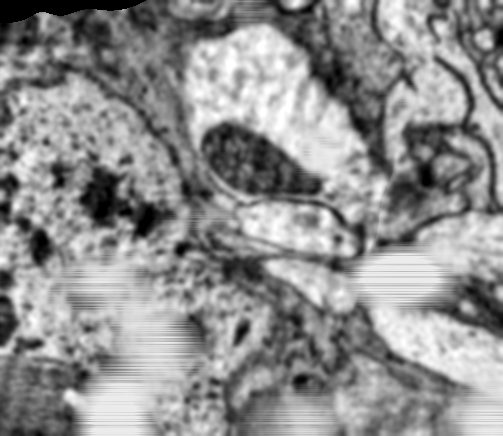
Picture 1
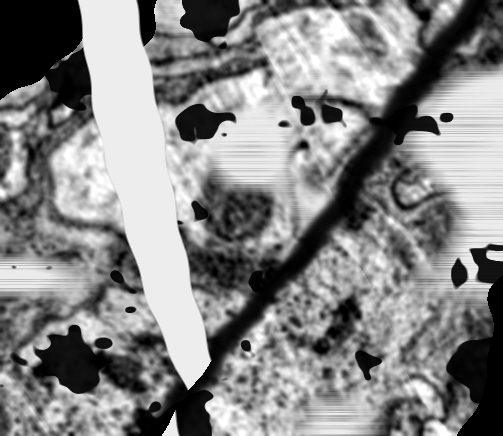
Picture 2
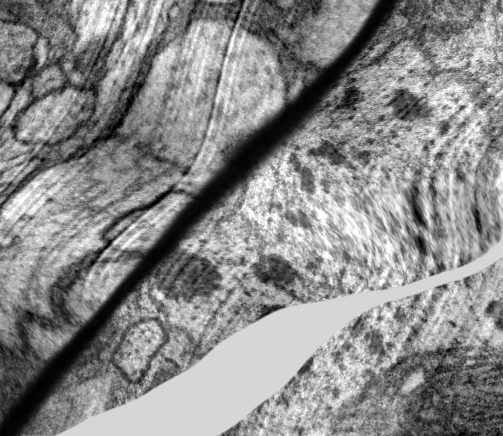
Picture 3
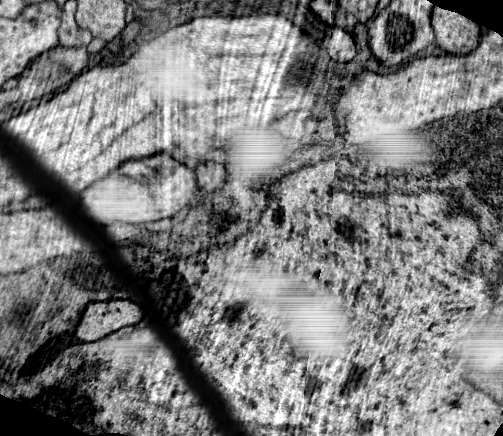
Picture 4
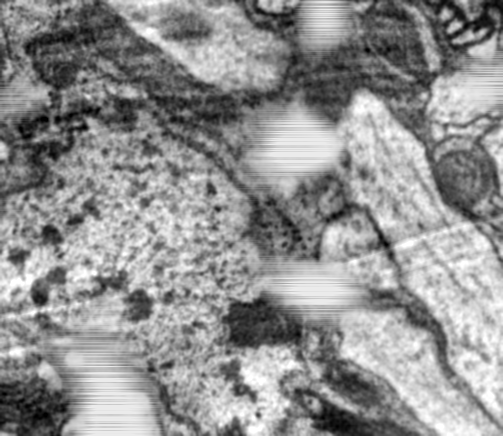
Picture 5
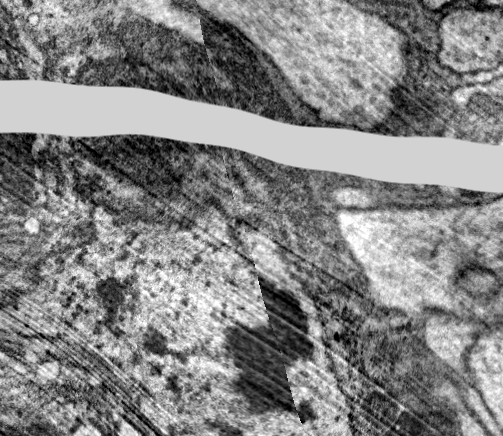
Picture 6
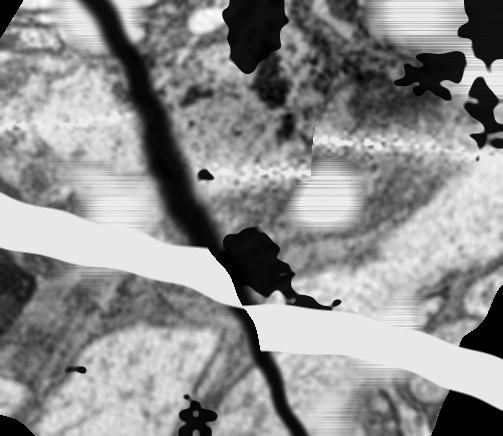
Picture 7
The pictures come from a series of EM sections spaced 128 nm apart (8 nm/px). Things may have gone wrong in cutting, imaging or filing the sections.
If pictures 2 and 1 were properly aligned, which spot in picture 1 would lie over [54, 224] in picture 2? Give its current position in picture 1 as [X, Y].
[184, 69]

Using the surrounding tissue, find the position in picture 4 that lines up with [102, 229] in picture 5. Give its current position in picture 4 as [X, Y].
[361, 338]

